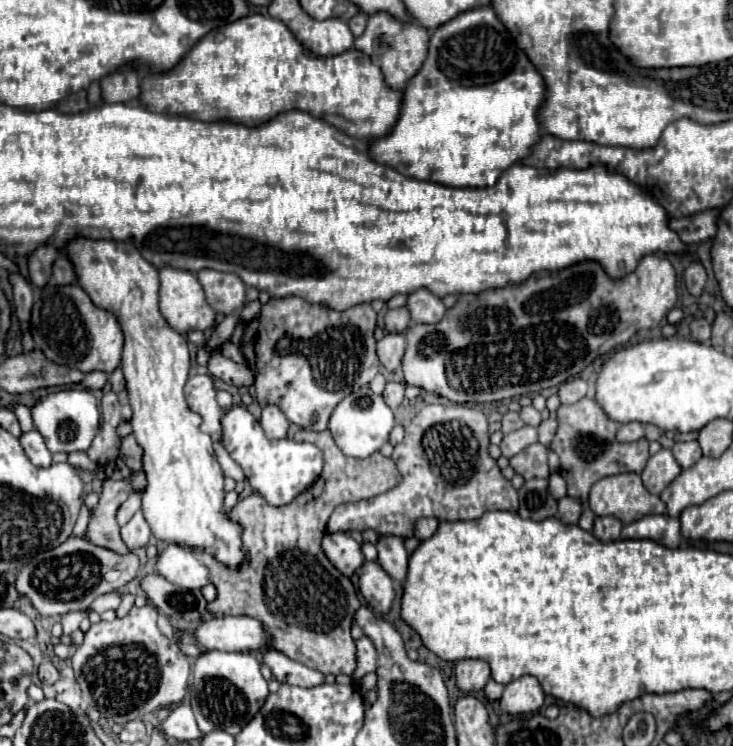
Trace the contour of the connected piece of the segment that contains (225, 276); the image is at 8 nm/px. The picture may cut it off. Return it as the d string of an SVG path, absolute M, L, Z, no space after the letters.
M203 269L197 279L205 291L207 303L221 315L241 311L245 305L245 285L235 273L221 273Z

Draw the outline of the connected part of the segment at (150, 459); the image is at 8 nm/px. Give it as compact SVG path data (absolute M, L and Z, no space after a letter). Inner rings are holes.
M75 239L67 245L67 253L77 269L77 279L83 291L91 301L113 313L123 335L123 361L121 369L127 381L129 405L133 409L131 427L133 435L143 449L143 473L147 477L147 487L143 493L143 515L151 525L151 531L157 539L167 543L181 543L187 547L201 547L215 555L225 565L241 565L245 553L241 551L241 527L229 521L227 515L221 515L223 507L223 475L221 467L213 455L213 443L207 433L201 431L201 415L191 411L183 387L189 377L191 357L187 349L185 335L179 335L169 327L159 311L159 271L141 257L141 253L131 245L131 241L93 241L93 239Z

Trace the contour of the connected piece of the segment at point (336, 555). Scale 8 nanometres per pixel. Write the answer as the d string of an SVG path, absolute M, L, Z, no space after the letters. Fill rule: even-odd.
M327 533L323 537L323 551L345 577L351 577L365 563L361 545L345 533Z

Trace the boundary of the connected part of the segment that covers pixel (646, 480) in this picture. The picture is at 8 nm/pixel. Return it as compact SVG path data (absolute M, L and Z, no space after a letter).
M661 449L653 457L649 457L647 467L641 473L641 479L649 493L659 495L679 473L681 473L681 467L675 461L673 453L669 449Z

